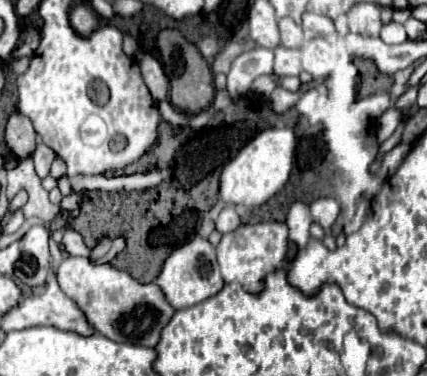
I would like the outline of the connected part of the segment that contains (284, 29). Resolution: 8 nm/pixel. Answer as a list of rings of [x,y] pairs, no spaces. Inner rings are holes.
[[[293,18],[279,20],[279,32],[281,32],[281,38],[283,38],[281,46],[297,48],[301,44],[301,40],[303,40],[303,30]]]

